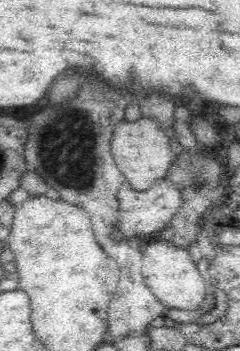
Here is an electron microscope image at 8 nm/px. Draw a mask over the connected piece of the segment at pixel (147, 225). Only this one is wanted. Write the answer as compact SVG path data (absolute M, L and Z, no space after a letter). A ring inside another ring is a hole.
M167 177L157 179L157 183L153 183L153 186L146 191L135 191L133 187L129 187L129 183L123 183L119 187L117 199L121 203L119 225L113 229L117 238L151 237L149 233L165 227L173 219L173 215L177 215L181 211L181 207L183 207L181 189Z

